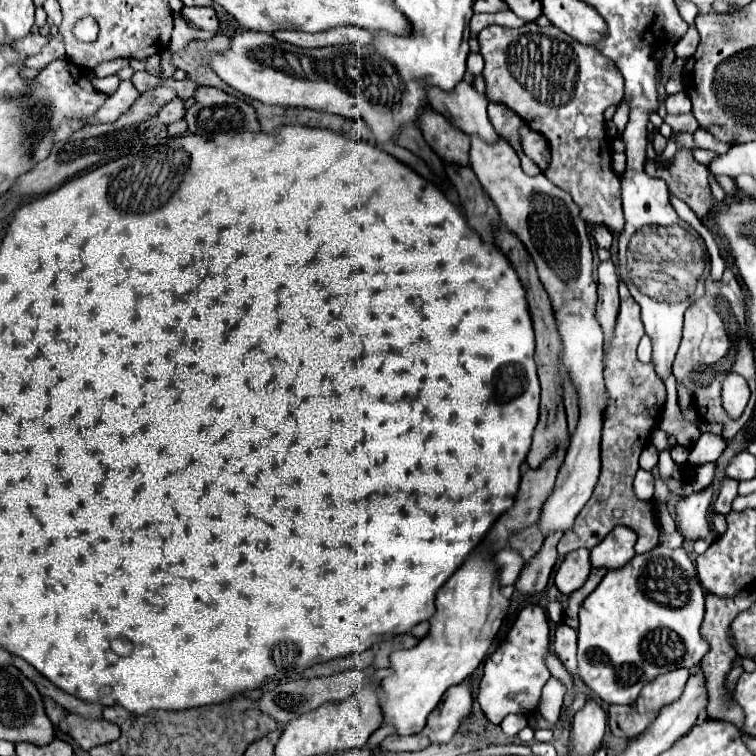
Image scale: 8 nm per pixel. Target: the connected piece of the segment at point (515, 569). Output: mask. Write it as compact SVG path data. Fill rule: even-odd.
M504 548L502 552L498 552L496 564L498 564L498 570L500 570L500 584L502 586L512 586L514 580L520 576L522 568L524 568L522 558L512 548Z

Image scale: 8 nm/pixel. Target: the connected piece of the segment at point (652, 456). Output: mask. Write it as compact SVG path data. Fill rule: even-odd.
M648 446L648 448L642 452L642 456L640 456L640 468L652 470L652 468L656 466L656 462L658 462L658 452L656 452L654 446Z

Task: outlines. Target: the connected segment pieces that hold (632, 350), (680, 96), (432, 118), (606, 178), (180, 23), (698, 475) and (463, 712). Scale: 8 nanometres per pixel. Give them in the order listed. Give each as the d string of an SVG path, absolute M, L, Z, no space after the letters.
M620 282L620 310L614 326L614 338L610 348L604 354L604 384L608 392L608 404L604 410L604 426L602 426L602 472L590 502L576 516L576 524L570 532L566 532L558 542L558 554L566 556L572 550L588 548L592 550L596 544L604 540L604 536L618 524L632 528L637 534L635 552L642 554L656 548L660 537L660 528L656 520L656 502L654 500L638 500L632 488L638 456L648 446L648 434L662 420L666 390L662 380L658 378L654 364L642 364L636 356L636 348L640 338L644 336L638 302L630 296L624 282Z
M685 90L678 92L678 94L674 94L674 96L668 96L668 102L666 102L668 114L688 113L691 109L692 104Z
M434 108L420 110L418 128L422 130L424 140L436 154L446 158L448 162L468 164L468 136L462 130L454 128Z
M528 22L528 24L520 26L520 28L504 28L504 26L498 26L498 24L486 26L486 28L478 34L478 42L480 42L480 54L482 54L482 58L484 58L484 72L482 72L482 76L484 76L484 80L486 80L486 98L488 98L488 102L506 104L510 110L514 110L514 112L520 114L520 116L532 116L532 120L526 120L526 124L528 124L532 130L544 134L544 138L546 138L548 144L550 144L550 152L552 152L550 166L548 166L548 170L544 172L546 178L550 178L550 182L554 182L558 188L566 190L566 192L574 198L574 202L576 202L578 208L580 208L580 218L582 218L586 224L590 224L590 226L592 226L592 224L606 224L610 230L614 230L614 232L620 234L620 232L624 230L624 222L626 222L626 220L624 220L624 214L622 214L620 178L614 174L614 170L612 170L612 166L610 166L610 162L612 162L612 150L610 150L610 142L608 142L608 138L606 138L604 116L602 116L602 112L604 112L608 106L620 104L622 98L624 98L624 78L622 78L620 70L616 68L616 64L614 64L610 58L604 58L598 50L580 44L580 42L574 40L572 36L566 36L562 30L558 30L558 28L554 28L554 26L544 26L544 28L540 28L536 22Z
M174 12L173 19L174 25L168 45L169 50L173 52L180 50L180 48L186 48L186 46L188 46L188 42L190 42L190 40L194 40L194 38L209 40L214 36L214 33L212 32L190 28L190 26L186 24L186 20L182 20L180 12Z
M706 463L695 469L691 482L695 492L705 489L712 483L715 467L714 463Z
M466 678L458 686L446 690L442 704L438 704L438 708L430 714L430 720L426 722L422 734L426 734L432 742L450 740L458 732L462 720L470 716L472 702L472 682Z

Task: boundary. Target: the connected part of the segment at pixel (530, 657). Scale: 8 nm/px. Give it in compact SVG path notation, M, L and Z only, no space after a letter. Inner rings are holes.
M528 604L526 608L520 610L506 640L498 646L494 654L488 656L484 664L478 702L482 712L492 724L500 724L508 714L530 714L536 710L542 688L550 680L550 672L544 664L548 646L550 646L550 628L546 610L536 604Z

